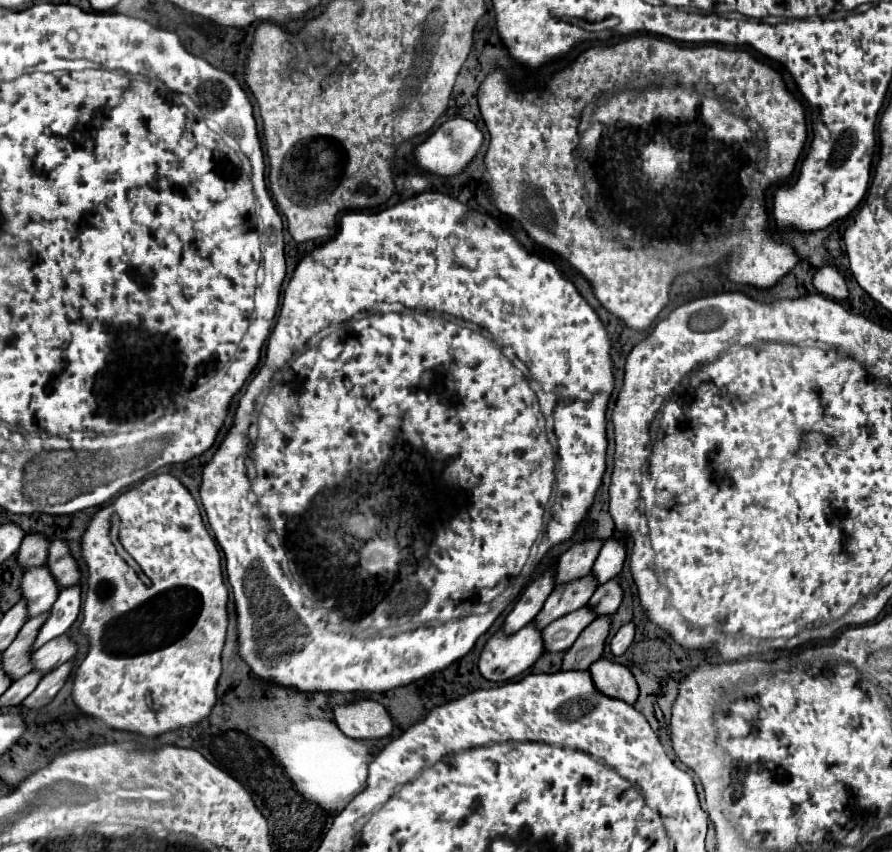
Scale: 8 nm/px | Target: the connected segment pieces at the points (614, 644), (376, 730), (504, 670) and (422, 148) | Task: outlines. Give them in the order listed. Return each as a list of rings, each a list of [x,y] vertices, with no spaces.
[[[629,621],[611,639],[611,651],[613,651],[613,655],[623,655],[627,651],[627,647],[633,643],[633,635],[635,635],[635,623]]]
[[[355,699],[333,709],[339,729],[351,739],[381,739],[391,735],[393,721],[387,709],[373,699]]]
[[[531,621],[527,623],[523,629],[519,629],[517,633],[507,635],[503,629],[499,629],[483,647],[481,655],[479,655],[479,671],[485,679],[501,683],[501,681],[509,681],[517,675],[521,675],[523,671],[527,671],[541,655],[545,653],[545,645],[543,645],[543,635],[541,629]]]
[[[455,117],[449,119],[447,123],[443,123],[423,145],[419,145],[415,149],[415,159],[417,163],[437,175],[455,175],[459,173],[479,151],[479,147],[483,145],[483,133],[477,129],[477,125],[473,121]]]

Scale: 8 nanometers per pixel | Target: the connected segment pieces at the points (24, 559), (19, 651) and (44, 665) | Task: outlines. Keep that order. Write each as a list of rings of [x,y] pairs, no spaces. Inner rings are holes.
[[[31,533],[25,535],[21,547],[19,547],[19,563],[23,567],[33,567],[33,565],[43,565],[47,563],[47,549],[49,549],[49,539],[41,533]]]
[[[41,613],[39,617],[29,619],[15,641],[3,651],[3,669],[13,677],[19,679],[31,671],[31,641],[35,641],[35,633],[39,633],[39,625],[47,619],[47,613]]]
[[[61,635],[51,639],[41,649],[37,649],[33,653],[33,663],[35,663],[35,669],[45,675],[55,667],[59,667],[61,663],[73,659],[75,653],[77,653],[77,643],[69,635]]]

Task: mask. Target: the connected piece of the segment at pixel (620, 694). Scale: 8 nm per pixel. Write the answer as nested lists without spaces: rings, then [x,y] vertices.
[[[599,659],[589,667],[589,673],[595,681],[595,687],[615,699],[621,699],[625,703],[635,703],[639,695],[637,681],[633,673],[619,663],[613,663],[609,659]]]

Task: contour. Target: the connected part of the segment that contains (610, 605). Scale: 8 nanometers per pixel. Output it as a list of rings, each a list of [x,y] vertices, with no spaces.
[[[611,579],[597,587],[593,597],[589,599],[589,607],[593,607],[597,615],[609,615],[617,611],[621,601],[623,601],[623,589],[617,583],[617,579]]]

